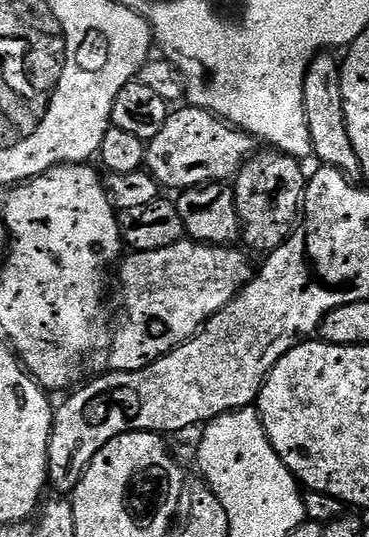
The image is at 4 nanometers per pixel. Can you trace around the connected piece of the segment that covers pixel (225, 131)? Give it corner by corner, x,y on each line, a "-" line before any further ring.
186,105
184,109
174,109
167,124
163,124
163,132
148,142
145,151
148,172
166,191
172,192
206,186
209,182
225,184
236,178
241,167
255,153
253,135
237,129
216,114
200,110
198,106

